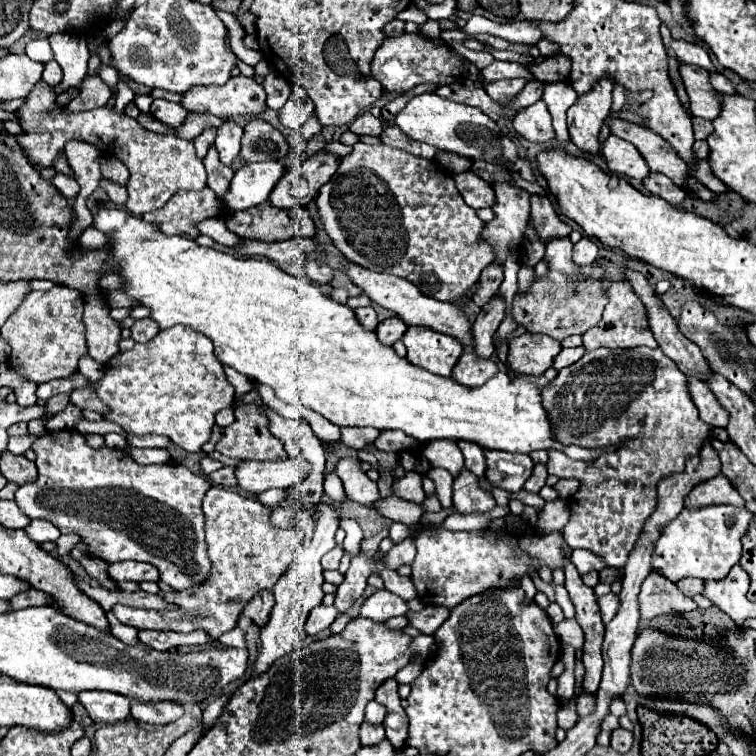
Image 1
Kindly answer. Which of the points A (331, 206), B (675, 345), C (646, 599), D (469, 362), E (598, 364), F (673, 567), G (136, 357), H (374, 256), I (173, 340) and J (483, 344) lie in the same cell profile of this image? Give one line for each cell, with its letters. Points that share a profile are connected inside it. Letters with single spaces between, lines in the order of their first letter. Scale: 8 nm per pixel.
A H
B
C
D
E
F
G I
J

